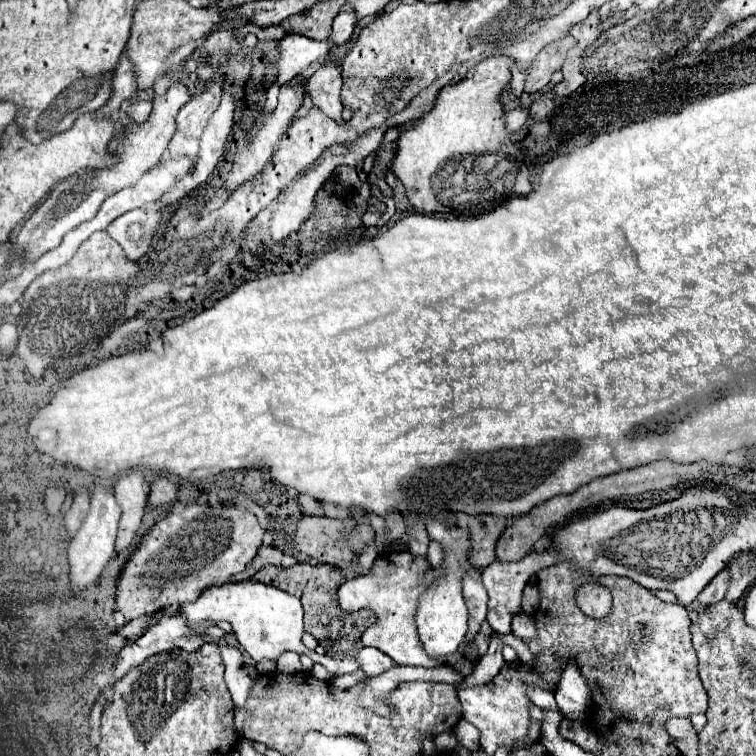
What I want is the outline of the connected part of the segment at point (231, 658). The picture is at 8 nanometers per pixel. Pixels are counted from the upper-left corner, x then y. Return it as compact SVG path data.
M221 645L221 653L223 653L223 661L225 661L227 689L231 693L235 709L241 709L245 705L245 701L249 697L249 691L251 691L255 679L259 677L259 673L253 665L243 661L243 655L241 655L239 649Z

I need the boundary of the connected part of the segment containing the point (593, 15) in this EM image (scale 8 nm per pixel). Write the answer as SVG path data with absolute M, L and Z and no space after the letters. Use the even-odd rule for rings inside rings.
M593 9L591 13L589 13L589 17L581 23L581 25L577 25L573 31L571 31L571 35L577 39L577 43L579 43L579 49L585 49L585 47L589 47L597 37L599 37L599 11L597 9Z

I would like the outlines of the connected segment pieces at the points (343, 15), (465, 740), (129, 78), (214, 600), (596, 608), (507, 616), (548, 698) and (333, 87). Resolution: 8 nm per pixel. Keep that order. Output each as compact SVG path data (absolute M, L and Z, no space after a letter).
M341 11L339 15L335 17L335 23L333 23L333 33L331 33L331 39L335 45L343 45L351 39L353 35L353 29L357 25L357 17L353 11Z
M464 719L459 721L455 730L455 735L457 741L465 745L470 751L480 749L479 730Z
M121 55L121 57L119 57L119 65L115 67L115 73L113 73L113 81L111 81L111 83L113 83L111 97L109 97L107 105L103 105L101 109L97 109L97 111L93 113L95 119L113 117L113 115L119 111L121 103L137 93L135 75L133 75L133 73L135 73L135 71L133 71L131 61L129 61L125 55Z
M253 579L239 581L239 583L225 583L219 587L207 587L203 595L195 603L185 603L179 607L179 615L185 617L187 623L203 623L203 621L227 621L233 627L233 633L239 641L239 645L251 655L255 663L269 659L277 661L281 653L295 651L295 653L306 654L314 663L320 663L328 670L334 678L350 674L359 668L354 658L336 660L329 655L319 655L315 651L309 651L301 643L303 635L303 607L299 599L293 595L265 583L257 583Z
M585 583L577 589L575 601L579 609L593 619L603 619L611 609L611 593L601 583Z
M545 549L545 551L531 551L529 555L525 555L521 561L517 563L503 563L503 561L493 561L489 567L483 569L481 579L483 585L487 589L489 595L489 609L487 609L487 621L491 625L491 629L495 633L509 633L511 631L511 619L513 615L517 615L521 611L521 593L523 587L527 585L527 581L531 579L531 575L535 575L537 571L557 565L559 563L559 555L555 549Z
M543 689L531 691L531 701L533 701L537 707L541 707L541 709L559 711L559 707L557 707L557 703L555 703L555 697L553 697L553 693L549 693L549 691L543 691Z
M325 63L321 69L317 69L311 79L303 85L307 97L311 99L311 105L337 123L344 123L342 118L343 105L341 104L341 71Z

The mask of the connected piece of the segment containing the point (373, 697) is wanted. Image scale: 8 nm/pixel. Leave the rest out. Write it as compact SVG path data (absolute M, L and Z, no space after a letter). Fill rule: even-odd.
M395 665L391 671L379 675L379 677L369 677L365 681L365 687L361 691L359 703L365 707L375 709L383 717L391 717L392 709L385 700L388 699L389 691L395 689L401 681L443 681L443 683L459 683L463 677L457 671L451 671L449 667L435 667L435 669L425 669L425 667L399 667Z

